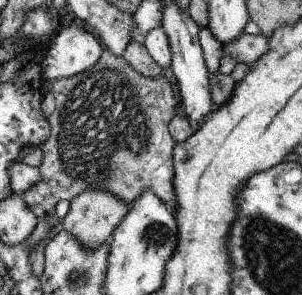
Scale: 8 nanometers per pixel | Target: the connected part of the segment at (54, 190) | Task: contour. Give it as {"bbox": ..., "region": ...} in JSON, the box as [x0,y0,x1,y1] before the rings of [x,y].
{"bbox":[21,49,179,222],"region":[[[104,49],[96,64],[88,70],[70,78],[46,79],[45,92],[52,94],[55,108],[46,118],[50,134],[46,141],[38,146],[42,151],[42,161],[38,166],[40,180],[21,195],[26,206],[36,216],[37,222],[53,216],[53,208],[59,200],[70,201],[86,190],[110,192],[116,200],[122,200],[127,205],[134,202],[140,192],[150,191],[170,210],[176,206],[172,188],[172,152],[176,143],[170,137],[167,126],[179,113],[179,107],[168,80],[162,74],[154,78],[141,76],[134,72],[121,56],[114,56],[110,50]]]}

